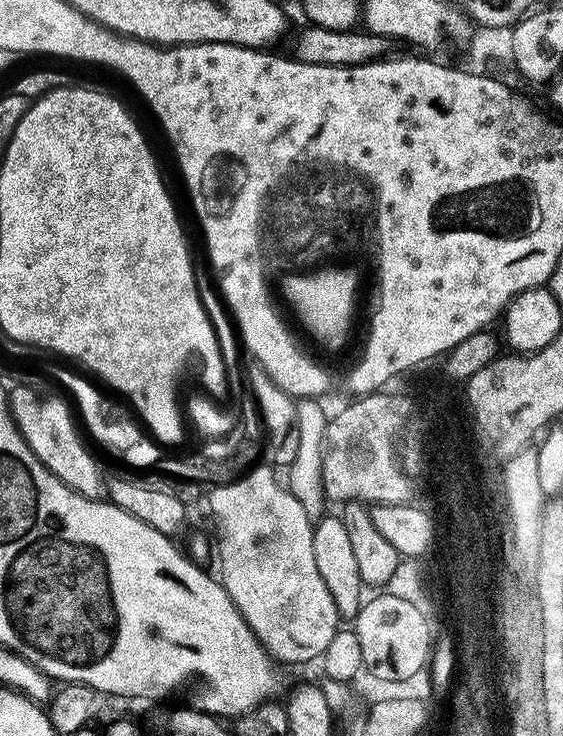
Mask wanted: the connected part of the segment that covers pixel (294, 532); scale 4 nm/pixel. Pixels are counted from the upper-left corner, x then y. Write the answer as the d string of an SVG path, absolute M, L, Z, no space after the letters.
M253 467L247 474L233 479L231 482L221 483L219 485L221 488L214 489L212 497L208 500L209 506L212 507L212 516L216 519L216 532L220 535L220 544L218 540L218 560L220 556L221 573L219 572L219 575L222 577L224 589L228 591L230 598L238 606L242 618L246 618L246 622L260 640L260 645L272 655L273 660L284 666L287 666L287 664L308 664L311 660L316 660L319 656L326 655L331 648L333 651L342 631L342 617L338 606L334 602L334 594L330 594L330 590L326 590L326 582L322 582L322 574L318 574L318 561L314 559L314 521L307 516L302 503L291 495L282 480L280 484L279 478L270 469L255 468Z

